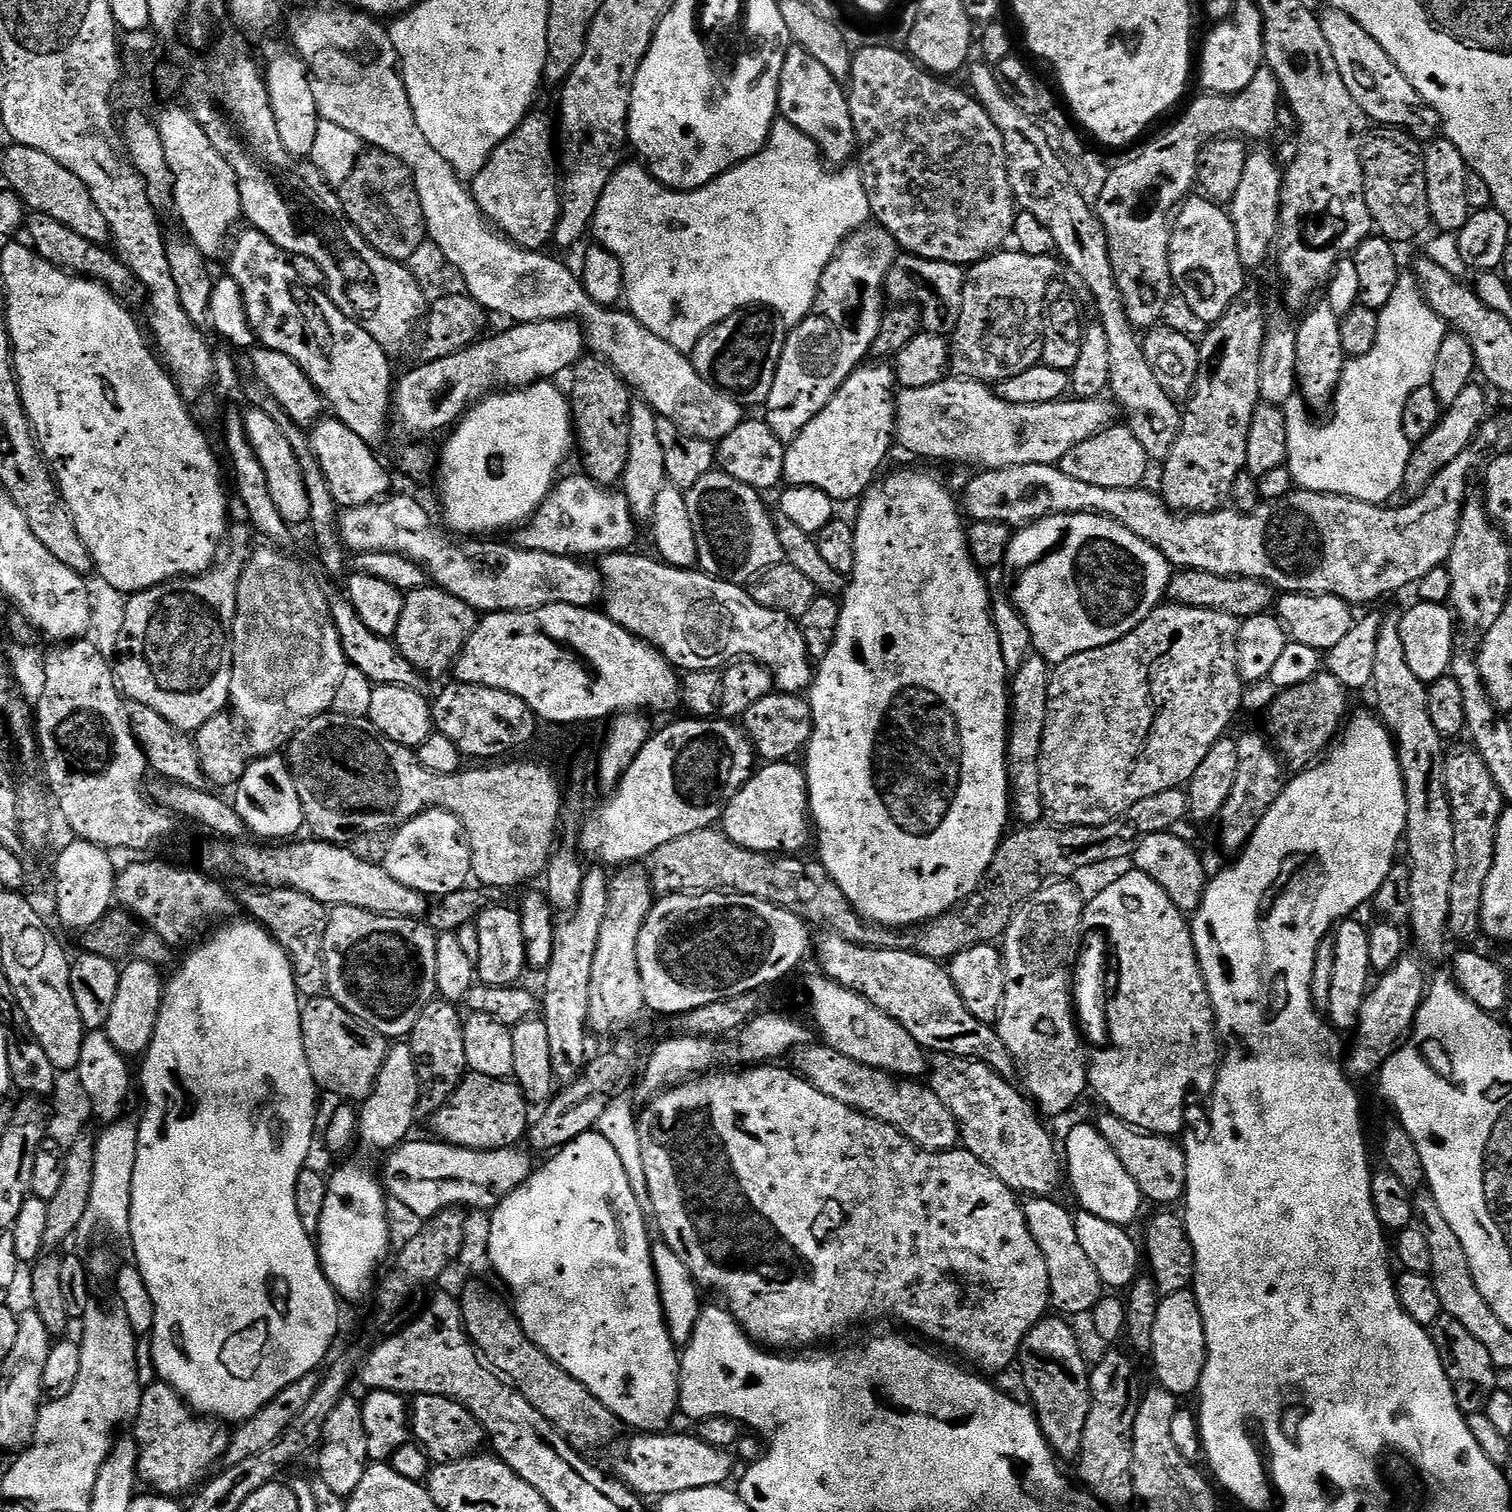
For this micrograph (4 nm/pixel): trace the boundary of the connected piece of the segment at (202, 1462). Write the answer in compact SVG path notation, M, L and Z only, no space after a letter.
M153 1382L141 1391L134 1427L134 1439L139 1452L139 1479L143 1483L145 1480L152 1487L149 1489L155 1490L159 1495L173 1498L180 1498L183 1492L191 1493L217 1467L215 1464L221 1463L228 1452L228 1444L232 1441L232 1432L225 1421L193 1412L188 1407L188 1401L183 1400L169 1384L163 1382Z

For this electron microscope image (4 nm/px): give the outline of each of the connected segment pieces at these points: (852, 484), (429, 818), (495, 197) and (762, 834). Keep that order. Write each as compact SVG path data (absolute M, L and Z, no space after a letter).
M868 362L850 373L844 385L830 398L830 402L814 417L784 449L784 480L791 486L814 486L837 502L855 501L863 497L877 479L880 467L888 456L896 434L895 371L884 362Z
M430 808L399 825L391 833L382 863L394 882L402 882L402 886L410 886L410 890L418 890L429 898L465 887L472 876L472 855L462 822L440 808Z
M536 110L529 111L523 120L517 123L516 129L500 141L488 156L482 170L470 180L470 193L480 207L480 213L489 224L495 226L513 244L529 250L540 250L544 243L553 239L556 226L560 221L560 190L558 176L552 173L548 165L548 151L554 144L554 124Z
M796 762L765 763L753 771L751 778L730 798L724 807L722 831L746 850L769 854L796 854L810 840L808 778Z

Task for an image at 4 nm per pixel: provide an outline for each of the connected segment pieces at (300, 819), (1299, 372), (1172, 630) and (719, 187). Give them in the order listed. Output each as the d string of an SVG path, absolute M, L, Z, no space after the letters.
M264 754L256 761L249 763L244 769L239 784L235 785L236 813L242 818L245 829L249 833L261 836L264 842L284 842L295 834L299 828L305 827L302 802L298 802L298 790L294 786L294 778L288 770L288 763L283 755Z
M1327 302L1313 303L1303 313L1304 321L1296 328L1296 383L1300 395L1311 411L1327 411L1335 401L1346 357L1342 350L1341 317L1330 310Z
M1171 602L1161 603L1130 634L1118 638L1118 642L1110 642L1101 648L1086 650L1066 658L1061 664L1051 669L1048 678L1048 709L1046 710L1046 726L1040 751L1040 785L1044 799L1044 811L1057 825L1067 826L1102 826L1106 822L1116 820L1134 802L1142 802L1142 798L1150 798L1154 794L1162 794L1162 790L1184 788L1192 779L1194 770L1210 754L1210 746L1218 742L1227 732L1240 708L1240 699L1244 696L1245 681L1240 678L1236 661L1236 644L1240 640L1241 621L1230 614L1222 614L1214 610L1191 608Z
M783 118L777 119L773 124L768 142L758 154L734 165L729 172L722 173L717 180L712 180L706 186L694 189L693 192L669 190L656 181L643 163L635 163L621 163L606 182L606 190L602 190L596 213L592 219L591 231L594 236L596 232L595 243L603 245L611 251L621 264L621 274L624 276L623 295L626 297L626 301L628 300L627 311L631 312L633 318L638 322L642 322L642 326L646 326L646 330L650 330L655 336L662 338L670 346L674 346L679 352L685 354L691 354L696 349L696 344L715 324L730 318L730 314L747 309L749 306L763 306L765 309L771 310L781 321L784 319L788 326L801 324L812 313L822 274L828 263L836 257L840 244L851 232L855 232L856 229L863 228L865 224L869 223L872 215L870 202L866 198L866 186L862 186L862 174L859 167L844 166L839 170L829 170L820 152L817 151L816 144Z

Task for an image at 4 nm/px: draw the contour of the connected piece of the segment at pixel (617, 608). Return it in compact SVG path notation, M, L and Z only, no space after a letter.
M627 550L599 557L598 571L602 581L602 603L604 602L602 611L615 624L656 647L673 669L709 672L711 668L723 668L741 658L747 658L768 670L773 685L781 693L804 694L811 689L814 664L806 650L800 625L793 617L784 612L766 610L766 606L758 606L747 587L732 584L729 580L718 580L696 568L675 568L651 555L635 556L634 553L635 551Z

